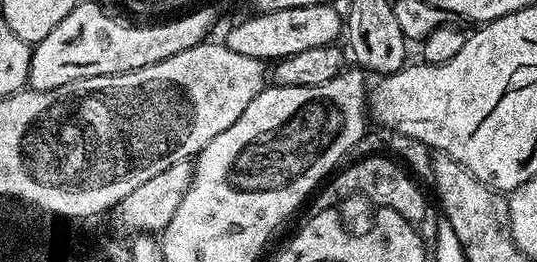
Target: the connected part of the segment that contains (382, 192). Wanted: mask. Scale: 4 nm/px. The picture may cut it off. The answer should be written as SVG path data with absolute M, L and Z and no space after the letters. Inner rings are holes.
M378 154L365 156L363 159L356 159L348 164L347 169L344 167L342 170L336 171L314 193L313 199L310 201L310 204L312 203L309 210L311 216L334 209L347 196L357 194L366 196L372 205L397 210L397 214L401 214L401 218L405 218L410 224L422 225L422 220L427 216L427 196L419 189L420 181L398 159L387 154ZM331 196L335 196L335 203L331 201Z

